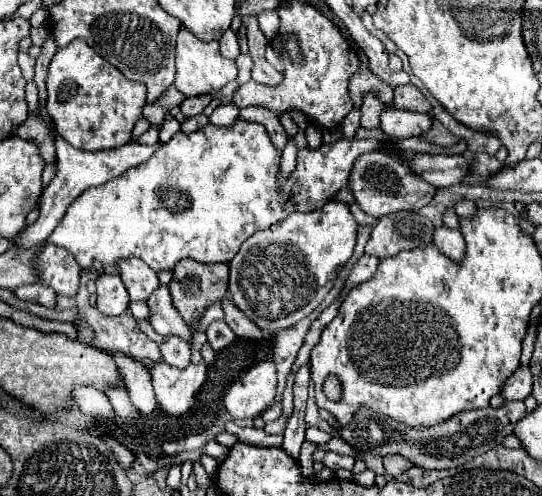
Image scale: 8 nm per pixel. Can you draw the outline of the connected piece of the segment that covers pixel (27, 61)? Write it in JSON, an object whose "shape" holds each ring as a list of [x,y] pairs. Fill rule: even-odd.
{"shape":[[[20,52],[18,54],[18,64],[20,64],[20,70],[24,74],[24,80],[30,82],[34,78],[34,58],[30,58],[26,52]]]}

